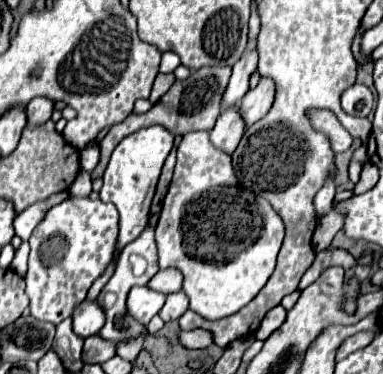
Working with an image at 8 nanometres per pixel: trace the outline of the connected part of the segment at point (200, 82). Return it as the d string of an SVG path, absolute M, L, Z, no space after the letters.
M200 67L196 69L194 73L190 73L188 79L184 81L174 81L174 85L168 89L168 103L172 103L172 111L166 113L162 109L162 103L156 103L148 113L142 113L142 115L128 115L128 119L124 119L122 123L114 125L106 135L104 139L100 141L100 163L98 167L94 169L92 177L98 177L104 173L106 165L108 165L108 159L114 151L114 147L130 133L142 129L142 127L148 127L148 125L164 125L168 127L174 135L186 135L188 131L210 131L212 125L216 123L218 115L220 115L220 99L222 99L222 89L226 87L228 83L228 77L230 77L230 71L232 67Z

